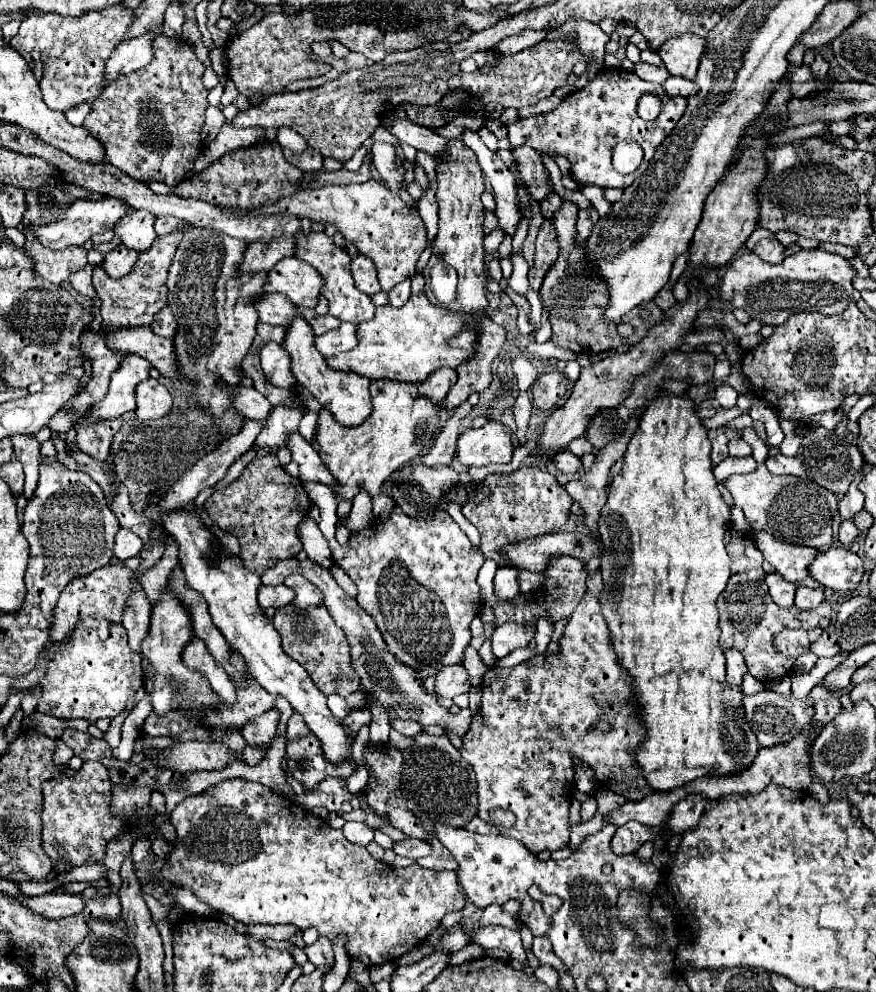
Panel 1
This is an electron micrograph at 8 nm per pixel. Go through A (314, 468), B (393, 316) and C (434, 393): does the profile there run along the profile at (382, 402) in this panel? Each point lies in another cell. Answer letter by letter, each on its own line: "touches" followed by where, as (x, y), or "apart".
A: touches (324, 464)
B: touches (397, 380)
C: touches (425, 398)

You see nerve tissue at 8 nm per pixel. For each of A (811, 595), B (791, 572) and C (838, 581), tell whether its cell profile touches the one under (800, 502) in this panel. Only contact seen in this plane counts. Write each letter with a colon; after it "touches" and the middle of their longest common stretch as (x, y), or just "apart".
A: apart
B: touches (785, 541)
C: touches (827, 549)

